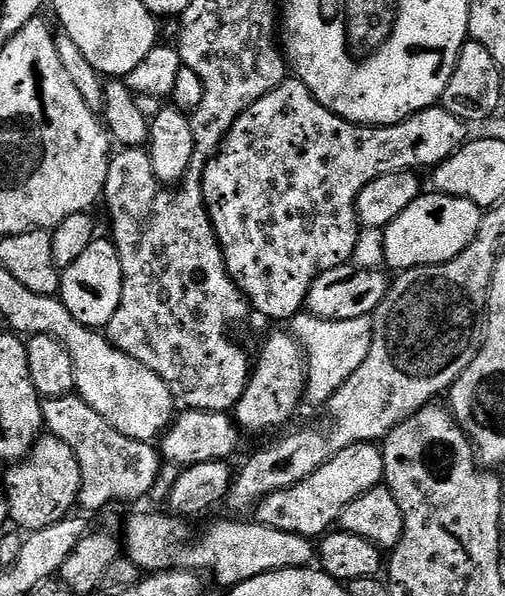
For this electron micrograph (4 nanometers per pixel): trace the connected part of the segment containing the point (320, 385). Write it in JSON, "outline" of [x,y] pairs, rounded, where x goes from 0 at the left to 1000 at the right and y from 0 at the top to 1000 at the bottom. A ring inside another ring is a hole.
{"outline":[[[592,525],[572,540],[572,554],[592,572],[608,601],[604,668],[622,680],[648,678],[717,612],[739,572],[737,537],[731,532],[697,537],[638,537],[612,525]]]}

